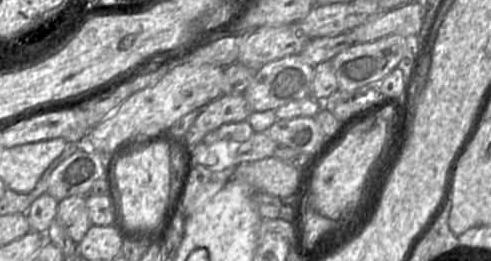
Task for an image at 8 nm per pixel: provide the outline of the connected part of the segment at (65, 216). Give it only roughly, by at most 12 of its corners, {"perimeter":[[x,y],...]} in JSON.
{"perimeter":[[86,196],[60,201],[56,221],[78,245],[92,225]]}

